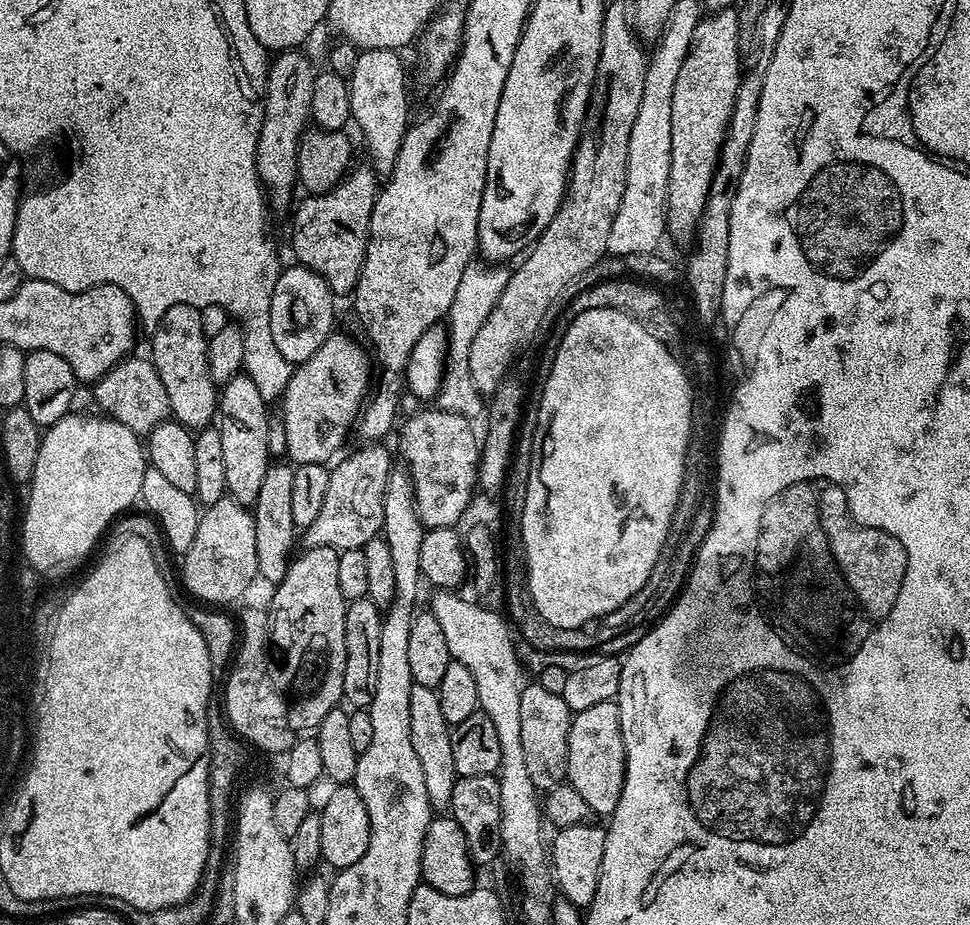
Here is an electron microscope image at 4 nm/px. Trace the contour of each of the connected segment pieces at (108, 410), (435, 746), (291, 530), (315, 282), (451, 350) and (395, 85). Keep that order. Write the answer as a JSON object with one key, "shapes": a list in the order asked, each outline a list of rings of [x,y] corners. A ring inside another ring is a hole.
{"shapes":[[[[137,354],[129,355],[128,359],[121,360],[105,374],[101,380],[91,385],[92,396],[101,413],[111,419],[122,422],[131,432],[144,438],[166,419],[172,416],[170,394],[166,394],[166,386],[162,386],[162,378],[158,378],[158,370],[153,366],[151,359],[144,360]]],[[[413,684],[410,690],[410,746],[414,746],[414,755],[422,766],[422,779],[426,782],[426,798],[430,798],[433,809],[447,809],[452,803],[454,786],[458,779],[454,770],[452,728],[446,722],[446,718],[442,718],[442,702],[438,698],[436,689],[427,688],[421,684]]],[[[288,462],[269,463],[266,478],[262,478],[262,487],[258,490],[258,498],[250,508],[254,518],[254,546],[258,553],[258,576],[261,581],[269,580],[269,585],[272,586],[279,584],[282,578],[286,578],[286,570],[294,559],[292,547],[295,546],[296,540],[298,544],[298,529],[294,522],[294,513],[292,513],[292,491],[294,491],[293,465]]],[[[293,263],[291,267],[281,271],[270,298],[270,334],[282,358],[295,366],[306,362],[306,358],[310,358],[310,354],[314,354],[314,350],[318,350],[318,346],[322,346],[322,342],[332,335],[337,301],[328,283],[314,270],[298,263]]],[[[473,262],[468,264],[462,279],[458,284],[458,291],[454,296],[446,317],[446,331],[448,333],[448,353],[445,356],[445,370],[443,382],[440,384],[439,394],[436,397],[437,407],[441,411],[452,412],[457,416],[475,419],[476,415],[483,413],[484,396],[477,389],[476,383],[470,377],[470,347],[474,342],[490,312],[497,305],[502,290],[505,289],[510,272],[507,267],[486,262]]],[[[394,48],[363,49],[354,65],[351,76],[347,77],[350,90],[351,123],[360,127],[364,142],[368,146],[370,167],[373,172],[387,178],[394,170],[402,138],[408,132],[408,80],[404,77],[401,53]]]]}

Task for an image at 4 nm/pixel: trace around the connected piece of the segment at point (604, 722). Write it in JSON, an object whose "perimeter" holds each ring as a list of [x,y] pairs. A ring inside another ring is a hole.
{"perimeter":[[[616,700],[598,702],[587,710],[575,713],[570,726],[568,739],[568,774],[567,783],[582,794],[582,798],[590,806],[597,817],[611,817],[612,811],[618,806],[618,798],[622,798],[622,786],[626,778],[626,746],[622,742],[622,722],[620,721],[620,705]]]}

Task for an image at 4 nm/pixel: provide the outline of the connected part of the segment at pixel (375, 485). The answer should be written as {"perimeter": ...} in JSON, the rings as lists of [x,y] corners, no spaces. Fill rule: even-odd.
{"perimeter":[[[380,442],[365,443],[365,448],[350,453],[337,468],[331,469],[330,486],[326,486],[322,511],[302,532],[302,540],[307,547],[330,546],[345,552],[351,548],[363,548],[370,538],[381,535],[384,527],[384,495],[390,474],[394,471],[392,456],[382,445]]]}

